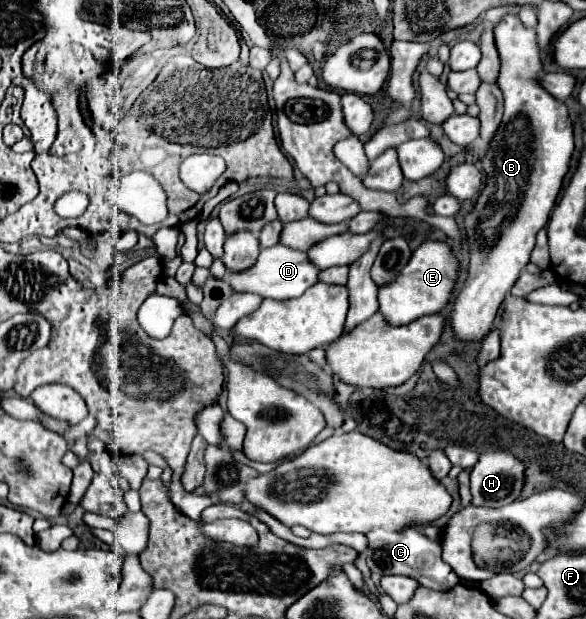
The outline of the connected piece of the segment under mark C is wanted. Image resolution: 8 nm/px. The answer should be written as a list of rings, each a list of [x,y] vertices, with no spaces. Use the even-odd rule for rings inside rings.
[[[405,526],[403,530],[397,530],[397,532],[377,528],[367,534],[367,542],[369,544],[367,544],[365,556],[371,572],[377,572],[381,576],[403,574],[403,576],[415,578],[421,586],[431,590],[449,590],[457,582],[461,582],[461,578],[451,570],[451,566],[441,560],[441,544],[435,540],[429,540],[419,526]]]

